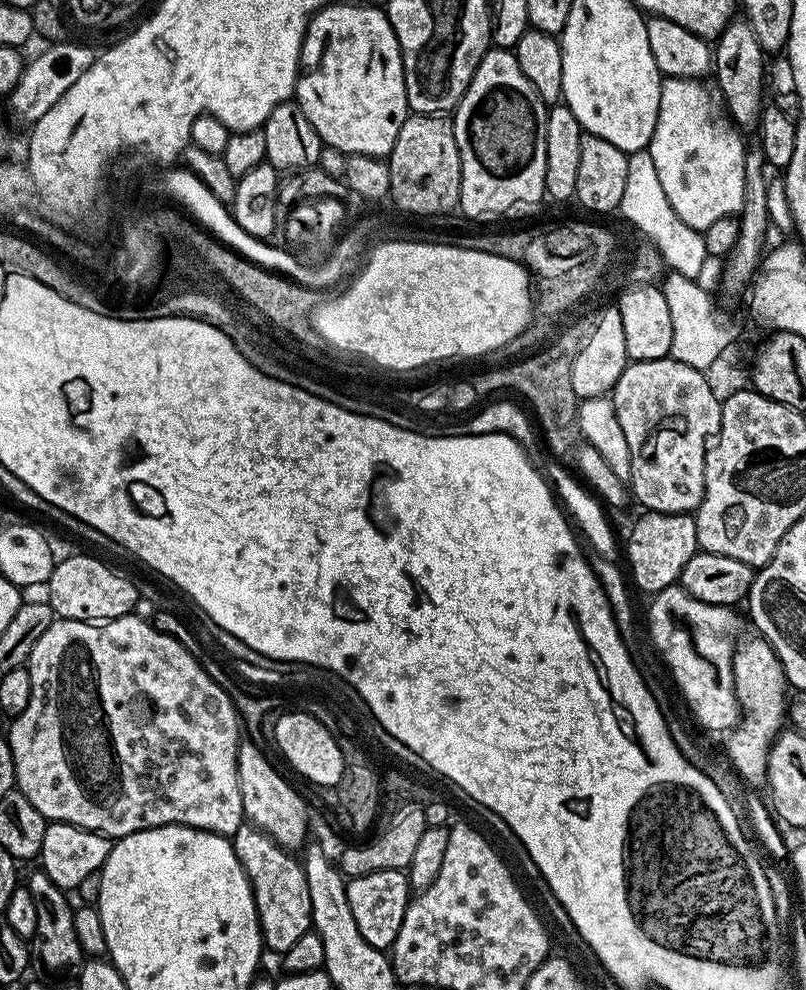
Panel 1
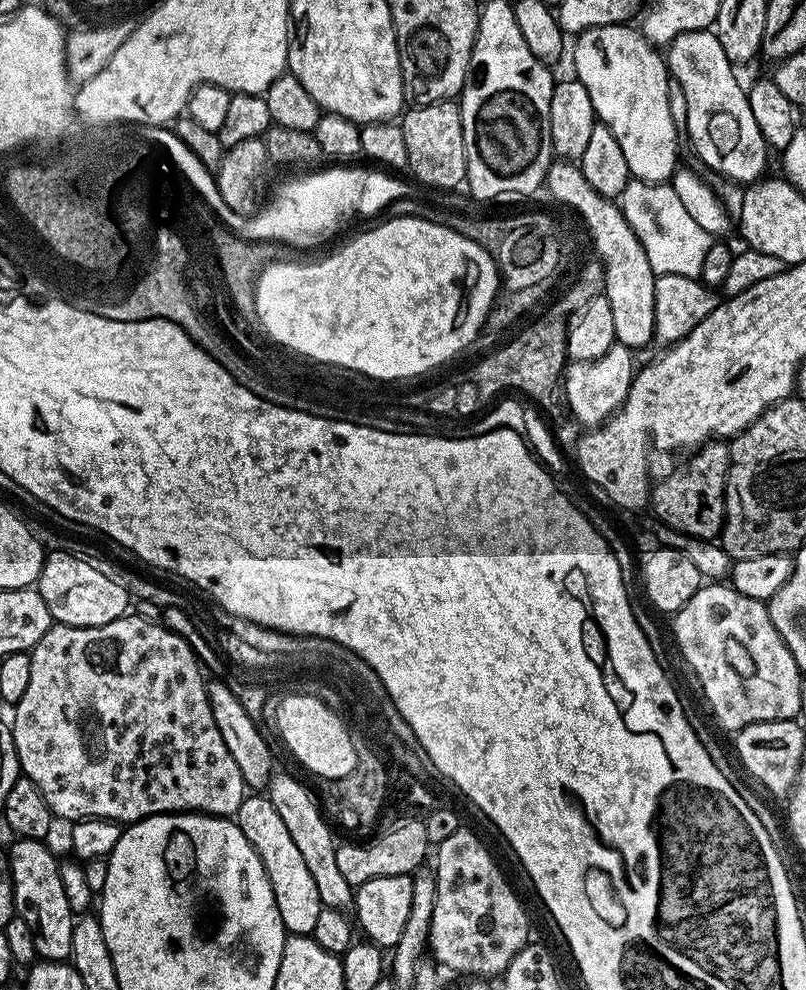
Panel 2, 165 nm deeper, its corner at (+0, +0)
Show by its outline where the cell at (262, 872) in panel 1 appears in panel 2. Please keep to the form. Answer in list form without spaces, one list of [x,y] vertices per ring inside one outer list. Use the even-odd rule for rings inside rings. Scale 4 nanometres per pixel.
[[[245,795],[242,806],[238,806],[234,817],[236,825],[246,834],[246,842],[254,846],[264,863],[270,886],[274,890],[274,902],[278,906],[278,914],[282,914],[285,933],[293,936],[311,936],[315,922],[321,910],[318,898],[318,886],[314,886],[314,878],[302,859],[298,846],[294,846],[294,838],[290,838],[290,830],[286,830],[286,822],[274,810],[267,795]]]

